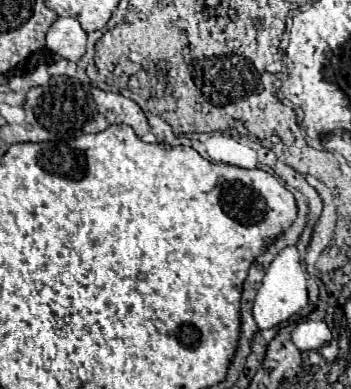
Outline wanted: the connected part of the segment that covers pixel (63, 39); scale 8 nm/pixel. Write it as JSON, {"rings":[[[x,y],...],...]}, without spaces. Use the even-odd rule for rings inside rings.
{"rings":[[[58,17],[46,33],[46,47],[64,59],[78,61],[86,51],[86,31],[72,17]]]}

